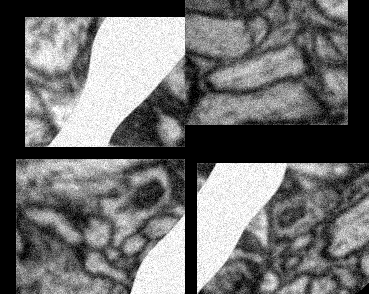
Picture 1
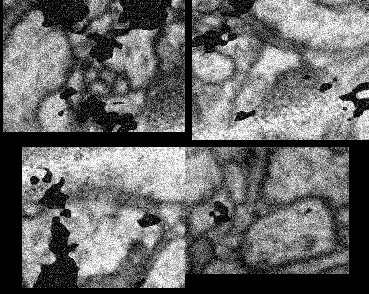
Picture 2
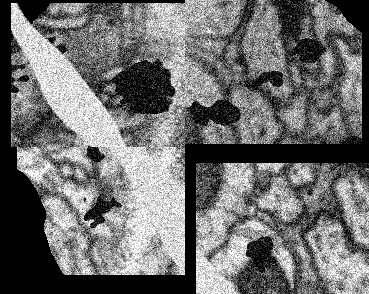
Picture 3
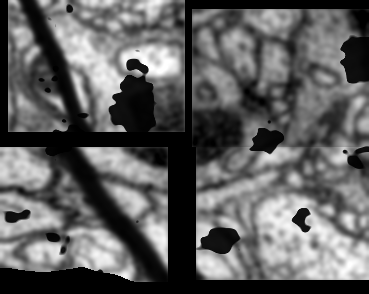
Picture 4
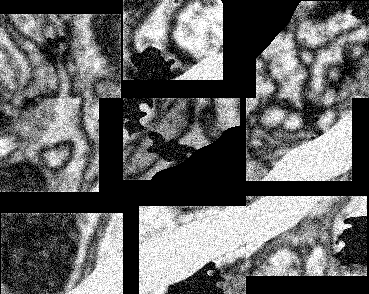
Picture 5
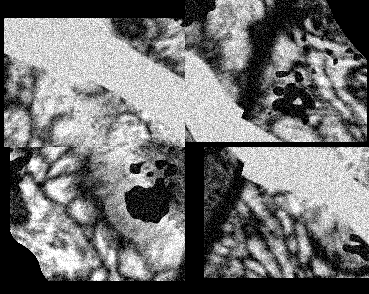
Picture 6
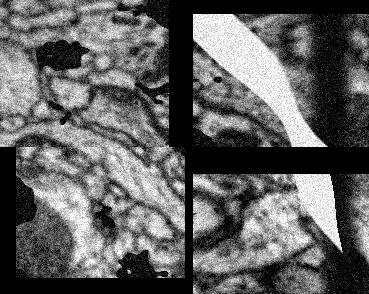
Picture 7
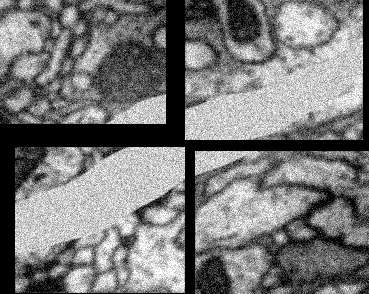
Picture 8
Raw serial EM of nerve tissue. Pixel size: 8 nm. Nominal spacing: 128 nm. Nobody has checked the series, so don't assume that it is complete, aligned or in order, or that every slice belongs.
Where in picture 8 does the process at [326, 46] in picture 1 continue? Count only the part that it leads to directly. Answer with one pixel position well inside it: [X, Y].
[299, 230]

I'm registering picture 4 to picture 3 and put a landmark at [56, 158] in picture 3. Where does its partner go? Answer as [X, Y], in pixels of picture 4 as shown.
[244, 38]

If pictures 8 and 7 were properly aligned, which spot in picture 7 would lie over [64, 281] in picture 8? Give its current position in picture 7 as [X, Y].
[99, 100]

